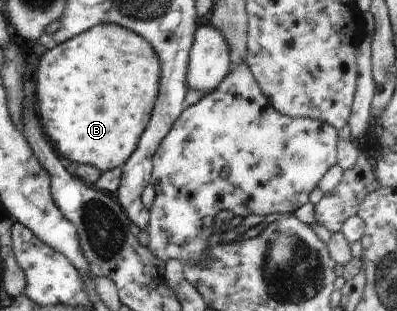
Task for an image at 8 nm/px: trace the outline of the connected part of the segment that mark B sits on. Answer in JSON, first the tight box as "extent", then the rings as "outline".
{"extent":[33,24,160,172],"outline":[[[99,24],[93,26],[90,30],[84,31],[74,38],[69,38],[67,43],[58,43],[52,49],[47,50],[37,61],[39,65],[37,72],[35,72],[33,80],[36,84],[35,99],[39,104],[39,119],[41,121],[42,129],[45,135],[52,142],[53,147],[61,157],[69,159],[69,161],[75,161],[79,164],[89,164],[96,167],[100,172],[114,170],[121,167],[129,157],[135,148],[137,147],[139,138],[143,133],[147,123],[149,123],[151,117],[151,109],[157,99],[159,91],[160,80],[160,63],[158,60],[157,52],[151,47],[148,41],[143,39],[143,36],[124,28],[117,24]]]}

